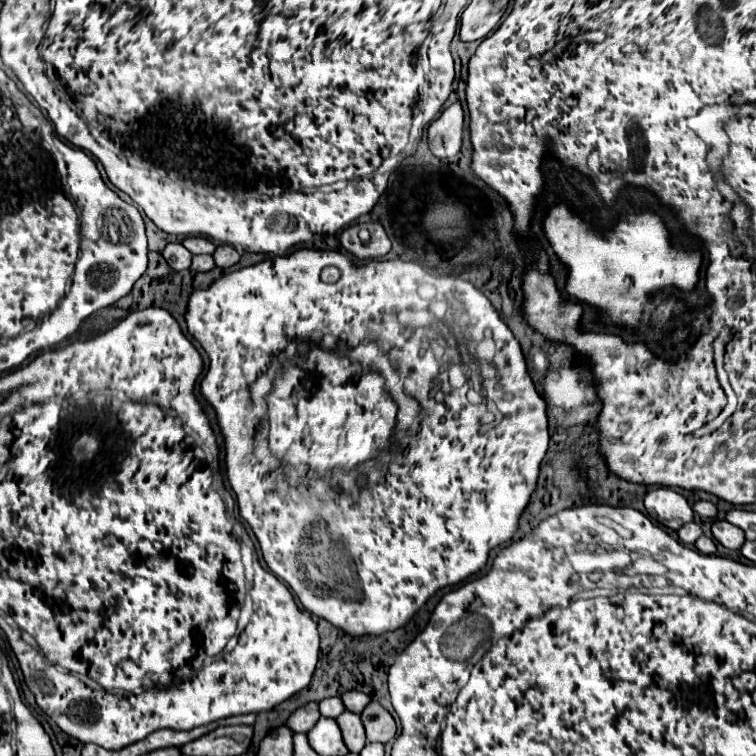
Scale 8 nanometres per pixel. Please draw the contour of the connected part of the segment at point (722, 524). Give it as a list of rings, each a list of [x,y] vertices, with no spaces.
[[[724,519],[712,523],[712,537],[726,549],[738,549],[740,543],[744,543],[744,531],[740,531],[740,527],[728,525]]]

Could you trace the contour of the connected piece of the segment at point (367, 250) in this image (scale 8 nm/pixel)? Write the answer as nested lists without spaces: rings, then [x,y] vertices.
[[[358,223],[342,231],[340,245],[356,259],[378,259],[390,251],[390,239],[380,223]]]

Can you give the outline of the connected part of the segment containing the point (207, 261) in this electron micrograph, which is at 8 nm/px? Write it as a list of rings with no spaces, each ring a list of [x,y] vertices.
[[[196,255],[192,259],[192,265],[190,265],[192,271],[210,271],[214,269],[214,259],[208,257],[208,255]]]

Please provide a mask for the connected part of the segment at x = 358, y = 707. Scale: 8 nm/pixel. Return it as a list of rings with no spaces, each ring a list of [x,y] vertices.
[[[348,691],[342,695],[344,709],[352,711],[352,713],[360,713],[368,705],[368,701],[370,701],[370,697],[366,693],[360,693],[360,691]]]

